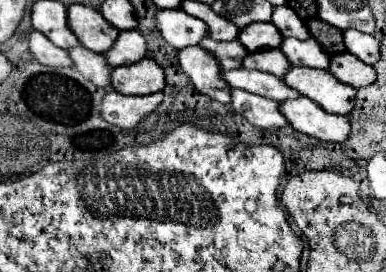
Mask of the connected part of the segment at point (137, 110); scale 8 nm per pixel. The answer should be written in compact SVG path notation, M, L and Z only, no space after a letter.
M108 91L102 99L100 115L110 125L116 125L120 129L132 129L152 111L156 111L160 103L162 93L150 93L140 97L140 95L120 95L116 91Z

